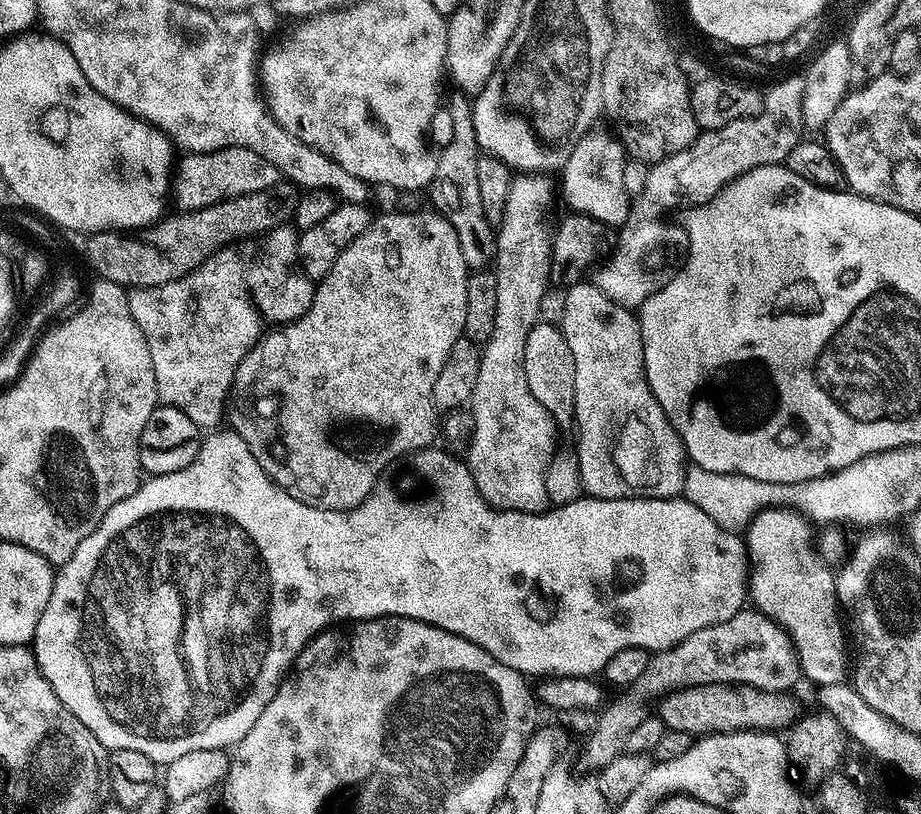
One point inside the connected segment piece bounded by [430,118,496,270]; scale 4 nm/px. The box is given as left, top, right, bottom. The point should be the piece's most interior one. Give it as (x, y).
(454, 188)

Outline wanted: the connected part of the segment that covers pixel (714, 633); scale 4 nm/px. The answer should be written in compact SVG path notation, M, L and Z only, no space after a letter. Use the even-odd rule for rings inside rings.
M742 610L734 618L726 618L726 622L694 630L690 638L655 653L634 688L653 698L673 688L707 684L745 684L767 692L788 692L801 680L799 660L784 629L758 611Z

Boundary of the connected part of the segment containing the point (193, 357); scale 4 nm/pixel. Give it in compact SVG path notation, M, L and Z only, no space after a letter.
M295 227L275 228L263 233L259 238L253 238L247 242L240 242L235 246L223 248L221 252L217 252L215 256L210 257L206 262L202 262L202 266L198 266L190 274L186 274L174 282L166 282L162 286L154 286L153 288L132 288L128 292L130 314L134 314L134 322L138 322L142 334L145 336L146 346L150 350L150 362L154 362L156 398L160 404L168 404L171 408L182 410L182 414L186 414L186 418L190 418L190 422L194 422L194 426L198 426L201 430L216 430L221 427L220 419L223 416L225 419L226 416L224 399L227 398L228 392L230 396L230 393L233 391L232 383L236 377L236 368L242 362L242 358L246 358L248 351L260 341L261 336L264 335L269 326L290 324L293 320L302 318L302 314L306 314L306 310L310 310L314 281L306 273L298 270L300 258L298 254L299 241L300 237Z

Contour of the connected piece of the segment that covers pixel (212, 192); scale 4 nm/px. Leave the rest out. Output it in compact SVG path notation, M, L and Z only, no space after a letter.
M223 148L217 152L194 152L183 157L185 160L178 166L178 177L174 182L174 196L180 199L179 207L184 210L205 208L211 204L221 204L223 200L238 198L242 194L254 194L254 190L266 190L281 183L280 171L262 154L245 148Z

